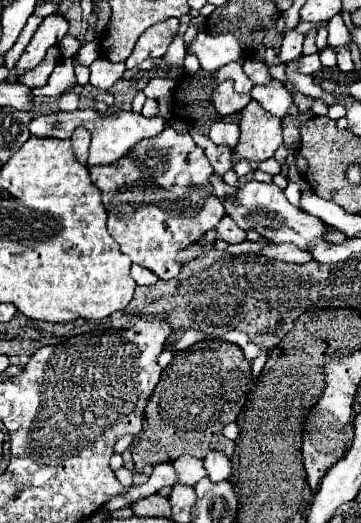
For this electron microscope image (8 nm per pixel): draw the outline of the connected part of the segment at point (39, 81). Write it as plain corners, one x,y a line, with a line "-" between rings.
58,45
50,47
46,51
46,57
34,69
28,69
22,75
18,75
18,83
24,83
26,87
32,87
32,89
34,87
44,87
48,83
50,73
54,71
54,67
60,63
60,59
62,59
62,55
60,55

